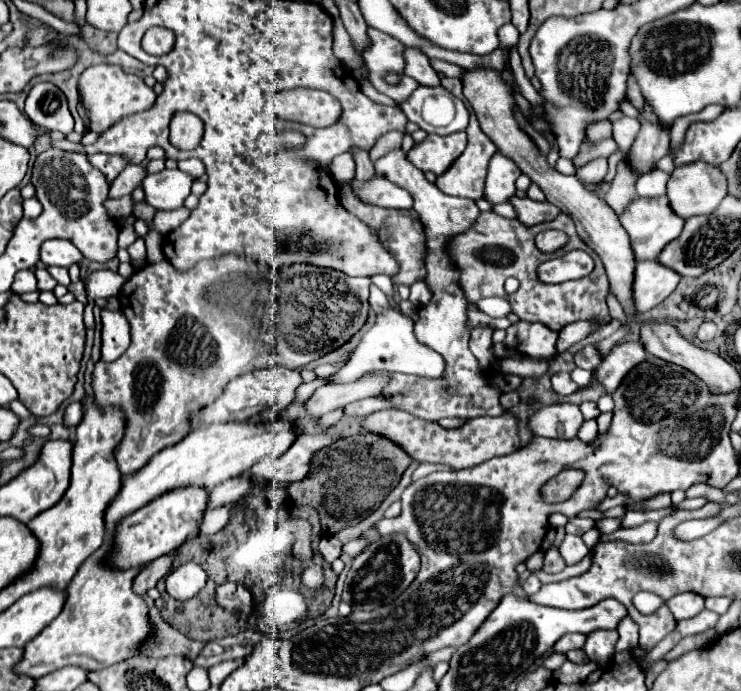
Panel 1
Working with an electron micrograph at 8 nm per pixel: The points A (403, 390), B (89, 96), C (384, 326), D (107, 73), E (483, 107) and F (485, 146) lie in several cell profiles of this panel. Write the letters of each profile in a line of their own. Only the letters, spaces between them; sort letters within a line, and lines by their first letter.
A
B D
C
E
F

